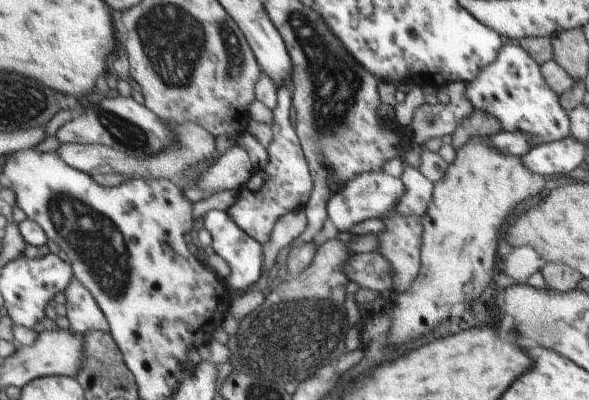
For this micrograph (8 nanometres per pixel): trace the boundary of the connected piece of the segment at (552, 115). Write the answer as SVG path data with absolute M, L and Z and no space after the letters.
M508 42L501 50L496 62L491 63L478 73L478 76L467 84L467 97L474 109L486 111L501 122L502 131L522 131L533 138L533 148L542 143L559 141L569 136L572 120L562 108L559 96L545 81L541 66L530 58L530 55L517 42Z

